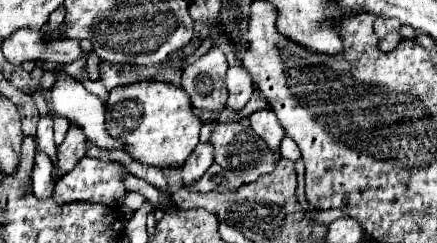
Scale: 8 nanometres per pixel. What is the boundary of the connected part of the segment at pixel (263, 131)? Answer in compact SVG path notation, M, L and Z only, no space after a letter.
M270 108L256 110L254 114L250 114L250 126L260 138L264 138L268 142L268 146L272 146L274 150L280 146L280 140L284 136L284 128L276 120L274 110L270 110Z

